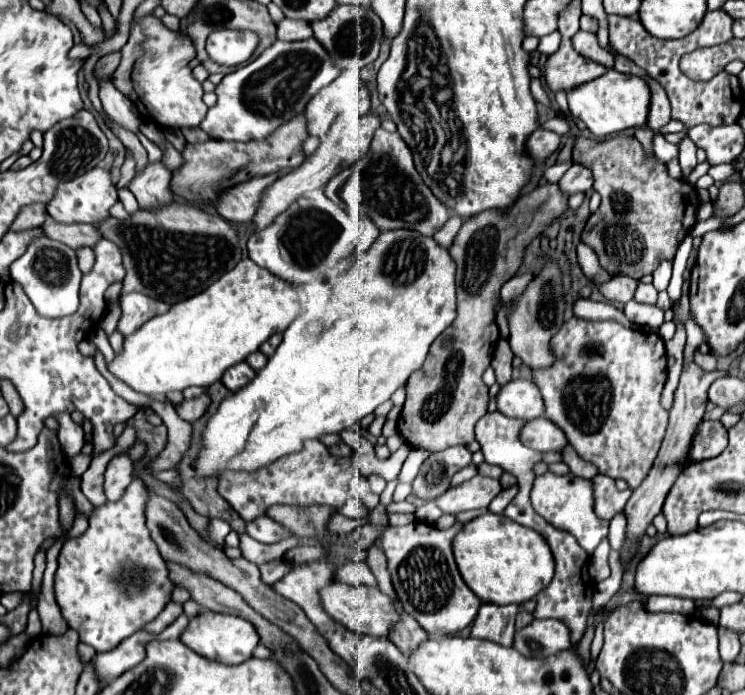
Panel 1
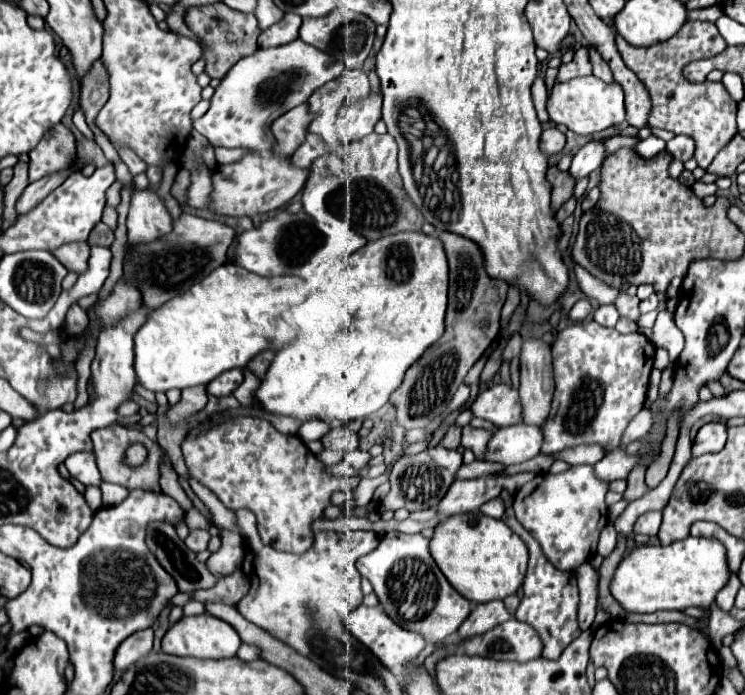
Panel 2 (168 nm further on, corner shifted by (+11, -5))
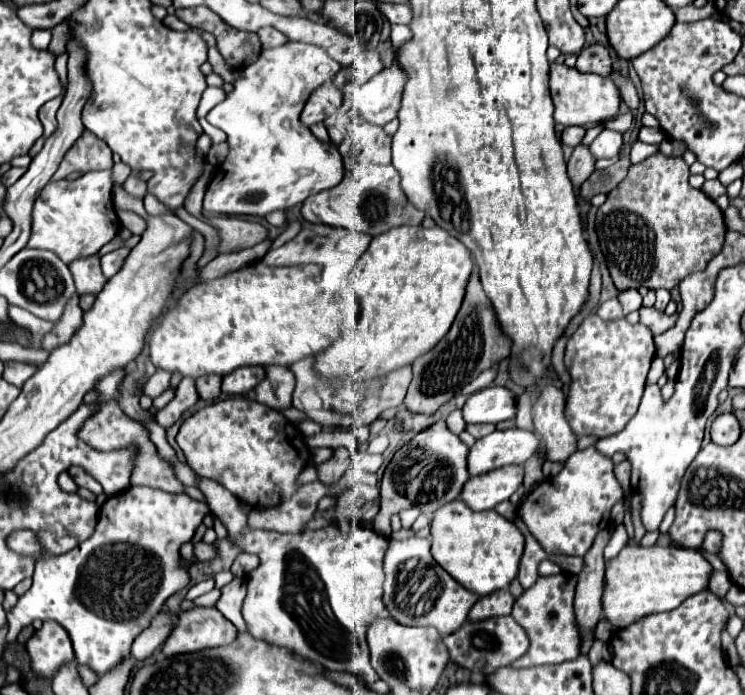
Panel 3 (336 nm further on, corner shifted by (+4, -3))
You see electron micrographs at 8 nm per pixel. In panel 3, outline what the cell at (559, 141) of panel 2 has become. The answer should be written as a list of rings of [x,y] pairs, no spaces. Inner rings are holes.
[[[566,127],[560,139],[562,139],[562,143],[564,143],[564,145],[576,147],[576,145],[580,145],[580,143],[582,143],[584,135],[586,135],[586,129],[584,129],[584,127]]]

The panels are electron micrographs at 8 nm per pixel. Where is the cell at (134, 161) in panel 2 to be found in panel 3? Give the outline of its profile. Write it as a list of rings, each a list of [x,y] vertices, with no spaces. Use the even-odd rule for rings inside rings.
[[[132,171],[132,175],[130,175],[128,181],[124,183],[124,189],[126,189],[132,197],[138,197],[138,199],[144,199],[144,195],[146,195],[146,183],[138,179],[138,171]]]

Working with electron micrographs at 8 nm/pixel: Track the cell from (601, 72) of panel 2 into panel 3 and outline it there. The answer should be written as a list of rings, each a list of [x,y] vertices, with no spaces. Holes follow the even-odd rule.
[[[612,73],[610,77],[612,77],[614,83],[618,85],[618,89],[620,89],[620,97],[622,97],[622,101],[628,105],[628,109],[630,109],[630,111],[636,111],[638,105],[640,105],[640,97],[638,97],[638,93],[636,93],[632,81],[626,79],[626,77],[620,77],[618,73]]]

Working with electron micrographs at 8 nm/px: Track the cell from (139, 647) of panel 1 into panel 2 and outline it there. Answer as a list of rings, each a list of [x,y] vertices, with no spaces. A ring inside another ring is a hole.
[[[143,629],[127,637],[115,651],[113,665],[117,671],[125,671],[153,649],[153,629]]]

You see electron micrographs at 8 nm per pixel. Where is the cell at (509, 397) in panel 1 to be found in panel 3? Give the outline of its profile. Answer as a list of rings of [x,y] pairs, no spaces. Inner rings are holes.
[[[486,387],[468,397],[462,407],[466,423],[500,423],[516,417],[512,391],[506,387]]]

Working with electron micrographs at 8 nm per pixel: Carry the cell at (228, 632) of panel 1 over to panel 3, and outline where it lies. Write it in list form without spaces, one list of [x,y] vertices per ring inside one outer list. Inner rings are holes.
[[[194,607],[180,613],[174,631],[162,645],[162,653],[166,657],[192,653],[230,643],[234,637],[236,627],[216,607]]]

